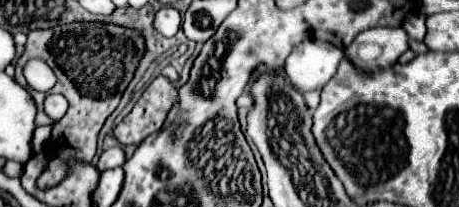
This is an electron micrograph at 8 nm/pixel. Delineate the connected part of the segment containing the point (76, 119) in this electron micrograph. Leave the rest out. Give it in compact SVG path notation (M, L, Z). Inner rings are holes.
M74 22L74 26L58 26L58 30L32 30L28 34L26 52L16 60L16 82L26 88L38 106L36 124L52 124L48 116L42 110L42 102L46 94L30 90L30 86L24 82L22 70L28 60L40 58L44 60L54 74L58 76L56 86L50 90L50 94L64 94L70 102L70 112L60 120L60 142L66 142L64 160L52 160L44 174L38 180L38 188L48 188L60 182L60 178L66 176L66 160L78 158L82 162L92 162L96 154L96 140L102 124L106 118L114 112L114 108L120 104L122 92L126 90L128 82L132 80L132 74L138 66L138 60L142 56L128 56L128 44L144 44L142 36L134 30L126 30L112 24L82 24ZM112 68L112 72L108 72Z

